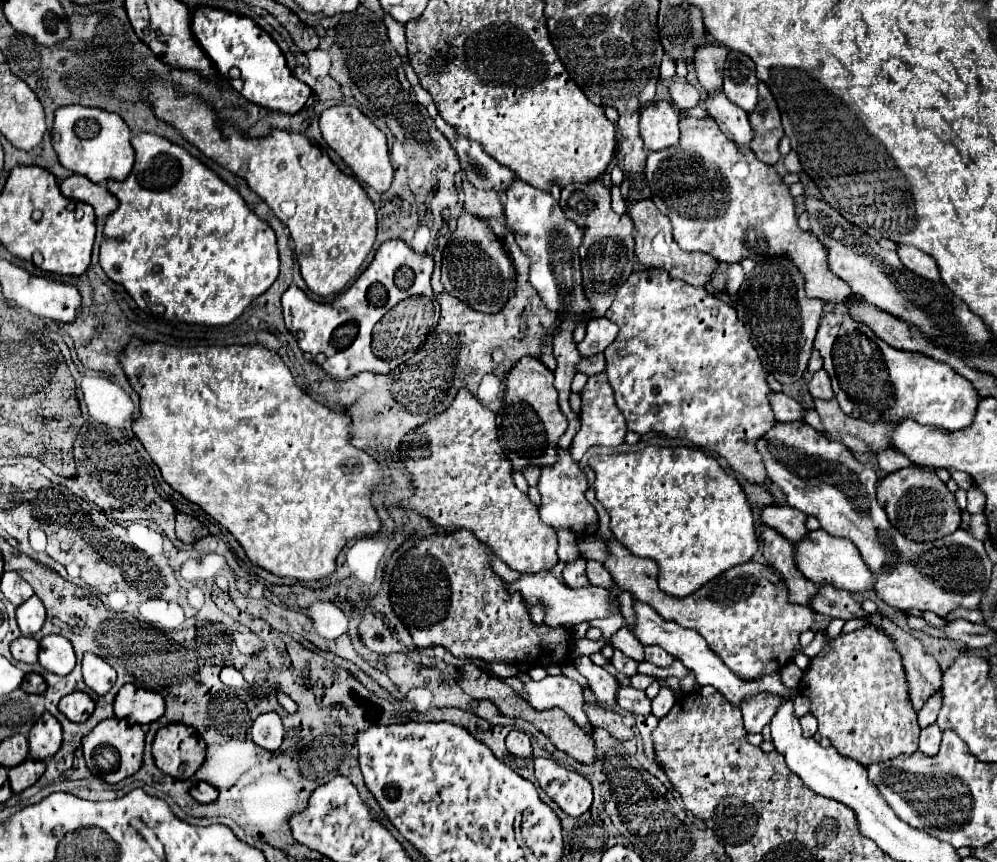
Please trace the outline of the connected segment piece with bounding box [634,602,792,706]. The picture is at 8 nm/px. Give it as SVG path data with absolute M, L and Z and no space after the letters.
M638 602L638 604L634 606L634 612L636 612L636 638L638 638L644 646L654 644L654 646L664 648L664 650L670 652L672 656L680 658L680 660L684 662L684 666L690 668L690 670L696 674L696 680L698 680L700 686L706 686L706 684L708 684L708 686L714 686L718 692L722 692L722 694L728 698L728 702L730 702L732 706L740 706L742 702L750 700L750 698L754 696L754 692L759 693L766 690L772 693L789 694L792 691L791 688L787 688L781 683L781 671L768 674L764 676L762 680L756 681L755 683L744 682L740 676L736 676L736 674L720 660L720 656L716 656L716 654L710 652L708 644L704 642L704 638L700 638L698 632L688 630L688 628L682 628L682 626L678 626L678 624L674 624L674 622L664 620L664 618L662 618L660 614L656 614L648 604L642 604L642 602Z

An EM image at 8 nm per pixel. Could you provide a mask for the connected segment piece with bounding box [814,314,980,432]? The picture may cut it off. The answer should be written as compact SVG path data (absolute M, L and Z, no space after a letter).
M848 314L824 316L814 348L822 354L824 370L832 378L834 396L848 416L892 424L910 418L918 424L936 426L948 432L966 428L976 416L980 396L970 380L944 362L888 346Z

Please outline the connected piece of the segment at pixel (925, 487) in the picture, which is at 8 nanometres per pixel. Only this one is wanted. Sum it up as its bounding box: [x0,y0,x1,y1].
[878,468,960,542]

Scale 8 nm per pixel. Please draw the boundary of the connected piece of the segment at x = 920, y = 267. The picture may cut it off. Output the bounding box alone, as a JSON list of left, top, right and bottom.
[898,244,940,284]

